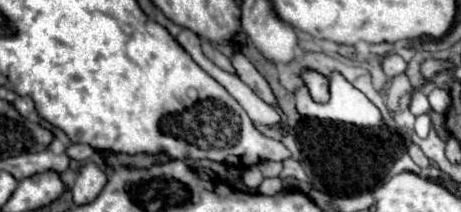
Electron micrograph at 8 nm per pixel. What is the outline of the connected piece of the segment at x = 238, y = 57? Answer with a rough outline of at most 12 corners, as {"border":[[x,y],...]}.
{"border":[[234,52],[238,78],[268,106],[278,108],[266,78],[244,54]]}

